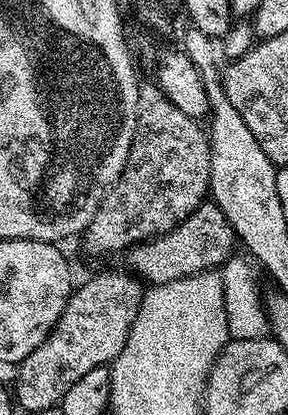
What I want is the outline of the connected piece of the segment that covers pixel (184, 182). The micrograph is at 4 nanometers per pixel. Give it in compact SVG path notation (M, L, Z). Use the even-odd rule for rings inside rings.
M155 82L141 86L136 132L124 171L82 233L90 254L121 254L136 243L165 235L209 198L210 145L205 128L200 126L171 103Z

